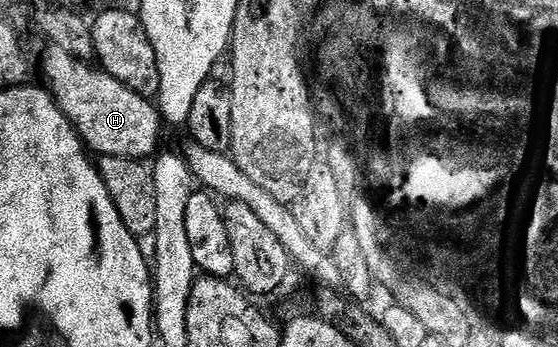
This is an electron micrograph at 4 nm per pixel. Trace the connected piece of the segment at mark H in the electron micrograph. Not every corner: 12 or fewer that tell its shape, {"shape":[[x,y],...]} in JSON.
{"shape":[[52,44],[54,102],[98,156],[156,152],[158,108]]}

